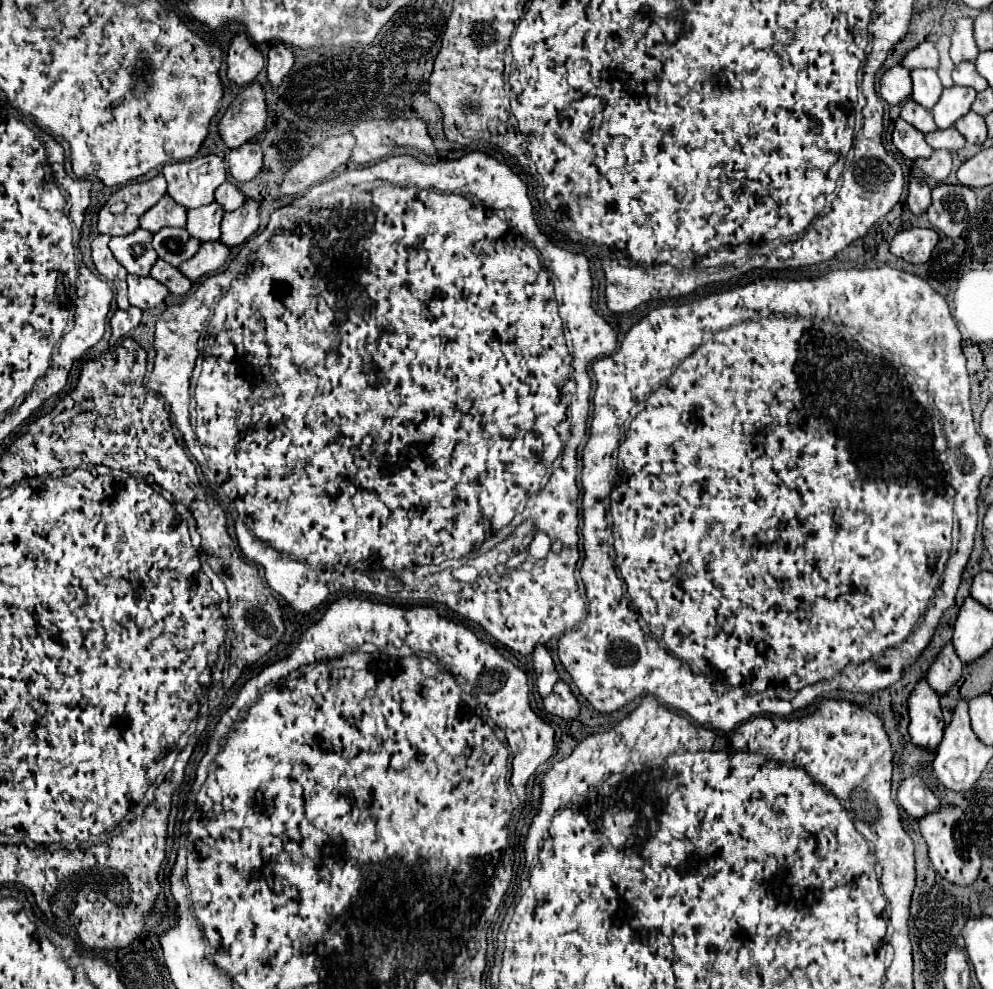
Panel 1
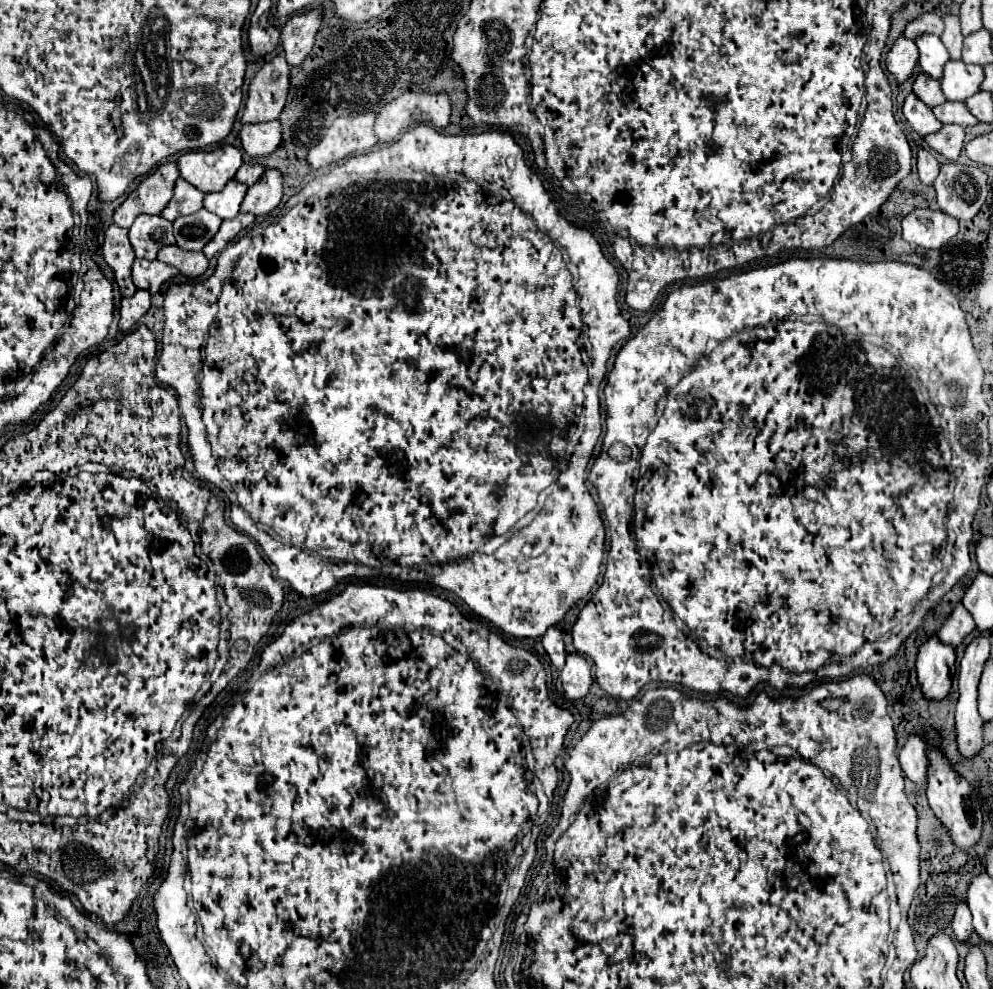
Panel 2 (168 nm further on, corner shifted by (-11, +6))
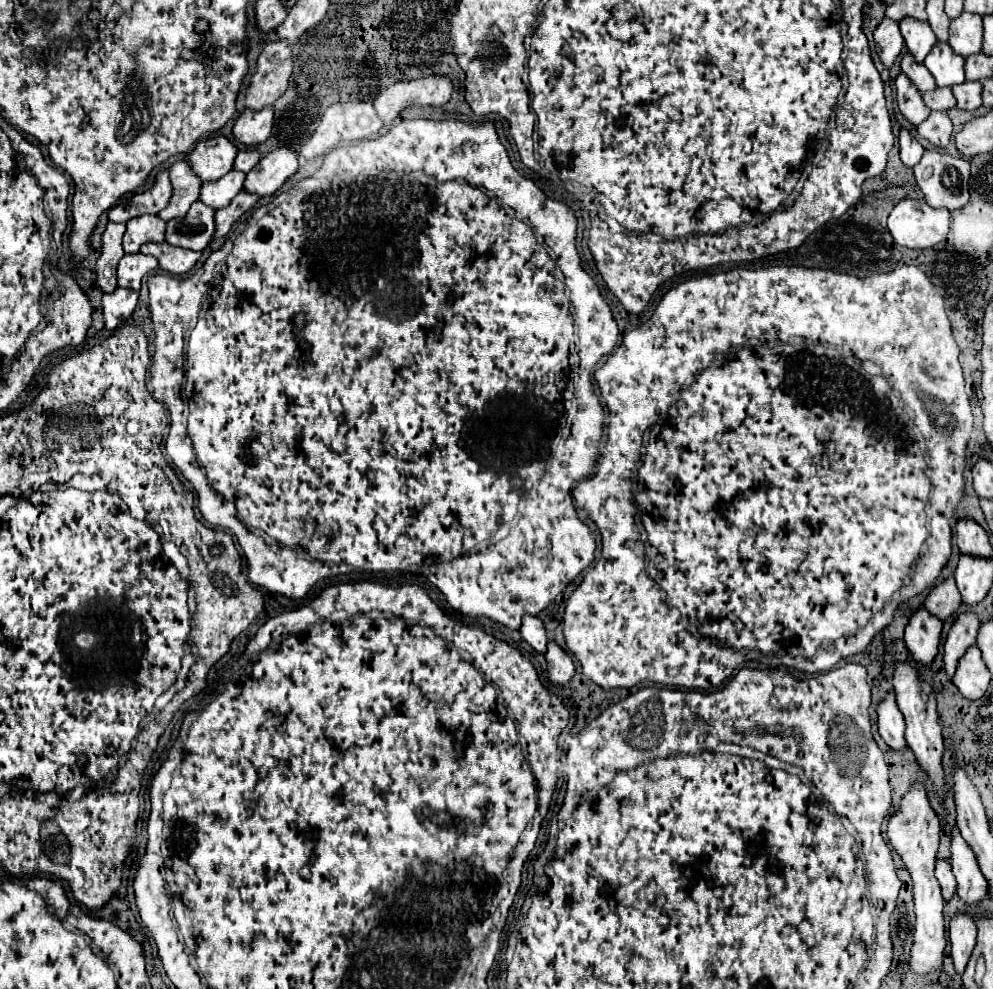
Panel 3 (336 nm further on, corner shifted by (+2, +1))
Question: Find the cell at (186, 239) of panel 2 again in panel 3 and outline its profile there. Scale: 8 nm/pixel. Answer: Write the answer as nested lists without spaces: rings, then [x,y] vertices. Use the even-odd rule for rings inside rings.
[[[200,199],[194,201],[186,217],[166,223],[166,241],[176,247],[204,251],[216,233],[214,213],[216,211],[212,211],[212,207],[204,205]]]

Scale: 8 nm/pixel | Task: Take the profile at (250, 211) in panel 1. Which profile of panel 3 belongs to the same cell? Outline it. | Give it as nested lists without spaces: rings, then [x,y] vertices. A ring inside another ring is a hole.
[[[278,147],[270,153],[266,153],[260,163],[246,175],[244,189],[260,195],[270,197],[274,191],[278,191],[288,177],[292,177],[300,169],[298,157],[286,149]]]

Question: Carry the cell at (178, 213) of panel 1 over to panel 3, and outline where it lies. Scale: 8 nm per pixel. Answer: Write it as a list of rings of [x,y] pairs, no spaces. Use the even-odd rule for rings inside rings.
[[[176,161],[170,167],[170,179],[172,179],[174,195],[168,207],[158,213],[158,217],[164,221],[170,221],[174,217],[184,217],[188,213],[188,207],[198,199],[202,187],[202,179],[184,161]]]

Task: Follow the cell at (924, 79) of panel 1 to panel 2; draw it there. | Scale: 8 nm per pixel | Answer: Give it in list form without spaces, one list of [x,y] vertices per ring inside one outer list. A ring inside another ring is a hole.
[[[927,34],[927,36],[921,36],[915,44],[919,48],[921,70],[931,78],[941,80],[943,78],[943,68],[949,62],[949,54],[947,54],[943,42],[939,38],[933,38],[933,36]]]

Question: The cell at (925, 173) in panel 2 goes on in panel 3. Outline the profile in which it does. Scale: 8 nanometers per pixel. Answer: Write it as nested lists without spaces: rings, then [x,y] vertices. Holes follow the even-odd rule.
[[[900,129],[900,159],[906,167],[914,167],[916,159],[924,153],[924,147],[910,135],[908,129]]]

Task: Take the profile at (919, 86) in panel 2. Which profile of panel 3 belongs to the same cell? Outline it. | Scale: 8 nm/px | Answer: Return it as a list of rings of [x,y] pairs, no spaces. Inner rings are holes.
[[[906,53],[902,57],[902,63],[900,63],[902,71],[912,79],[912,83],[924,93],[924,91],[932,91],[932,87],[936,87],[936,81],[934,77],[928,73],[928,69],[924,67],[924,63],[918,63],[910,53]]]

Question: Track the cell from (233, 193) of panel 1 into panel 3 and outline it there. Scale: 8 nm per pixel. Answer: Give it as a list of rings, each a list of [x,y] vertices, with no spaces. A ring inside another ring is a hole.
[[[256,149],[240,151],[238,157],[236,157],[236,161],[234,161],[234,169],[236,169],[236,171],[244,171],[244,173],[248,173],[248,171],[254,169],[254,165],[260,161],[260,157],[262,157],[262,155],[260,155]]]

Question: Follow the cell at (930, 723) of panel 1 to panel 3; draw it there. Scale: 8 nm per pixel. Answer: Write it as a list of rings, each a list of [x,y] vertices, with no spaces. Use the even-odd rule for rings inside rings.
[[[920,605],[908,619],[906,625],[906,647],[910,649],[912,661],[930,665],[932,659],[938,653],[938,641],[940,641],[942,621],[932,615],[924,605]]]

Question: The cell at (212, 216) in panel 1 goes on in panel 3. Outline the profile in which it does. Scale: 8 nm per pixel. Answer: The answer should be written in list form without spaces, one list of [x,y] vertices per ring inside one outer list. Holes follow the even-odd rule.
[[[230,171],[222,179],[206,181],[200,191],[200,201],[204,201],[206,205],[210,205],[214,209],[226,207],[236,197],[236,193],[242,189],[244,179],[246,179],[246,173]]]

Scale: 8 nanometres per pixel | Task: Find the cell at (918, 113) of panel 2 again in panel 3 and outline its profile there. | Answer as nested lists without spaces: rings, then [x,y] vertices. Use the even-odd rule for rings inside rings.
[[[902,71],[896,77],[896,89],[898,89],[898,107],[904,113],[904,117],[912,125],[922,123],[930,115],[930,109],[924,105],[920,91],[912,85],[912,81]]]

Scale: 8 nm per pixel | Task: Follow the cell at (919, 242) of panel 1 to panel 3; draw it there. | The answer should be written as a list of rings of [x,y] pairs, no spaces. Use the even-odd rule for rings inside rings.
[[[902,199],[888,217],[888,229],[894,241],[910,249],[934,247],[946,239],[950,227],[950,211],[934,209],[926,201]]]

